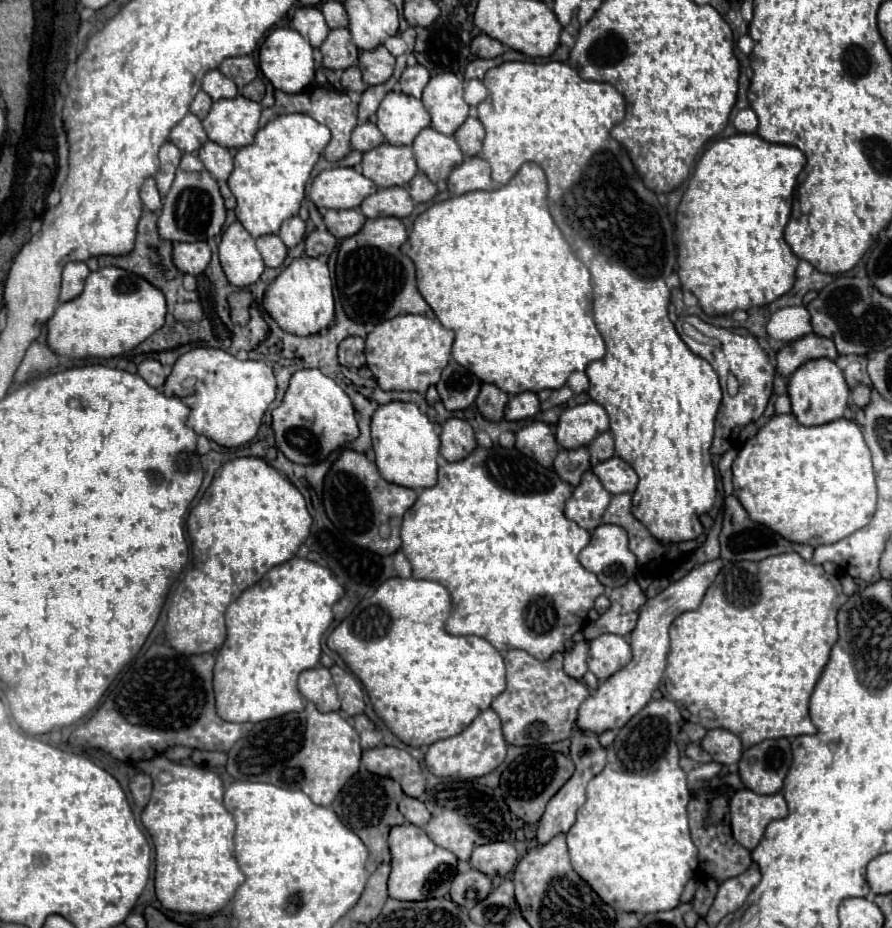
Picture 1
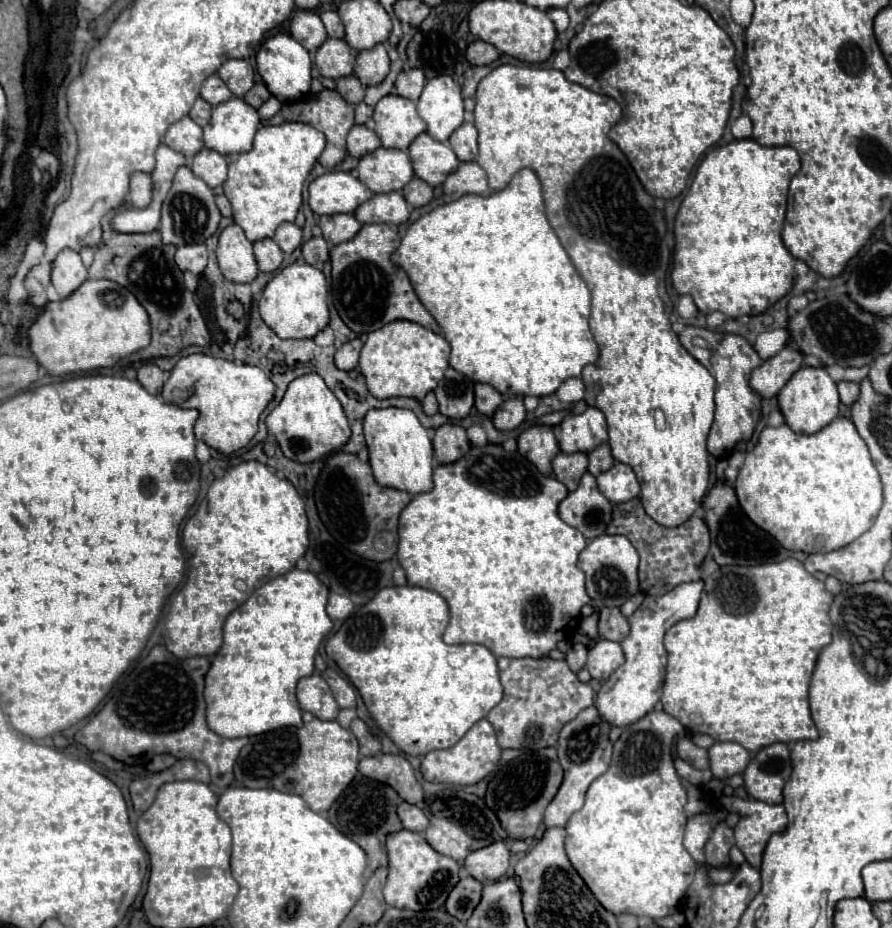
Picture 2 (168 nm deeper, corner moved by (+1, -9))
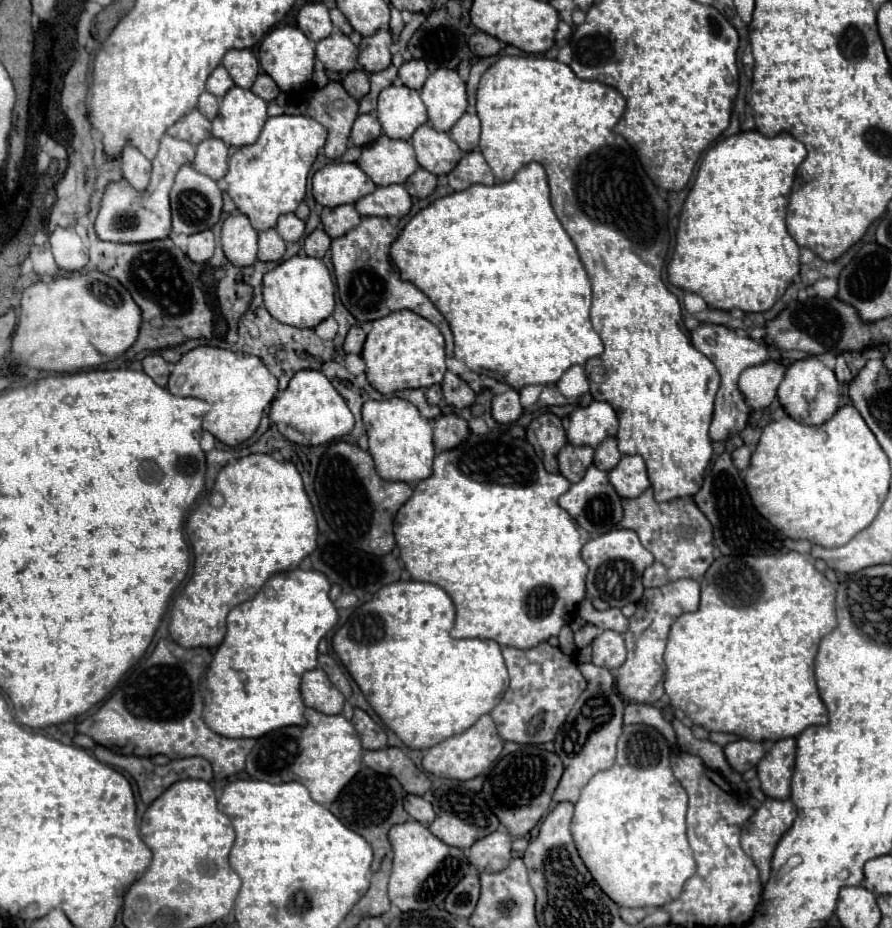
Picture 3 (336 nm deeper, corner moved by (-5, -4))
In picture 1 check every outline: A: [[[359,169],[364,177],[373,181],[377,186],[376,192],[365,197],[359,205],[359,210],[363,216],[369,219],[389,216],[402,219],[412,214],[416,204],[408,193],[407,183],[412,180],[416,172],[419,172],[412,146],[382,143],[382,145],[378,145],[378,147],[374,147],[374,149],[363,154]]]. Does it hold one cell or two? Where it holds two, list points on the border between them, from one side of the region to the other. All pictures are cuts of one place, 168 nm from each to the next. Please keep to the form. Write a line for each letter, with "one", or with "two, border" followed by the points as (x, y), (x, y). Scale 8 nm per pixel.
A: two, border (406, 186), (392, 185), (377, 188)

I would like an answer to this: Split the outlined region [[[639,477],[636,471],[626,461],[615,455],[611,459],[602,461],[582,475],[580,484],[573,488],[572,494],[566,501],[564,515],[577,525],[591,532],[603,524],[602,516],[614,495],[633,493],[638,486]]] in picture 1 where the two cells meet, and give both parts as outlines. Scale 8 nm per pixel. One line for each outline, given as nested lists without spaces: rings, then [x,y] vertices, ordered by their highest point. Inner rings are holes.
[[[616,455],[596,466],[591,466],[591,471],[597,475],[606,492],[612,496],[633,493],[639,483],[636,471]]]
[[[586,470],[580,484],[573,488],[566,501],[564,515],[577,525],[591,532],[603,524],[602,516],[613,496],[607,493],[596,474]]]

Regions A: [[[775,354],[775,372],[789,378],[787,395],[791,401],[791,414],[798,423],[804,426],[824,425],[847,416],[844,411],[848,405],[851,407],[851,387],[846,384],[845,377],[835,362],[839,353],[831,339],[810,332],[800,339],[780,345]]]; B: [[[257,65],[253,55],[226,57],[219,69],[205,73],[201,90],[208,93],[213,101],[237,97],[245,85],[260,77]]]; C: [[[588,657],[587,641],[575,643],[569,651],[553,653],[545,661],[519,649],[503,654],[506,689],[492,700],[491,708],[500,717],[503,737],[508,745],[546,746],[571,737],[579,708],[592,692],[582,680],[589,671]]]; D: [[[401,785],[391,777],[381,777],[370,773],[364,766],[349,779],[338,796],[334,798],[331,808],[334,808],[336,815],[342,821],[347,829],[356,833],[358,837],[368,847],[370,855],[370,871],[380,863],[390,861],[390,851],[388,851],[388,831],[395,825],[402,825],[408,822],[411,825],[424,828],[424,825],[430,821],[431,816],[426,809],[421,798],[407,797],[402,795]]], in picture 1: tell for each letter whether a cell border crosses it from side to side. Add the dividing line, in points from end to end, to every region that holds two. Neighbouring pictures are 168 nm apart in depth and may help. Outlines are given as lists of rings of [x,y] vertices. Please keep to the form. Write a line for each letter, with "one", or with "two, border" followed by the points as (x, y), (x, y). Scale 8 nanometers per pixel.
A: two, border (834, 360), (827, 357), (811, 358), (806, 360), (789, 378)
B: two, border (218, 70), (227, 76), (239, 90)
C: two, border (563, 652), (562, 667), (568, 674), (581, 680)
D: two, border (402, 795), (398, 800), (398, 809), (405, 821)

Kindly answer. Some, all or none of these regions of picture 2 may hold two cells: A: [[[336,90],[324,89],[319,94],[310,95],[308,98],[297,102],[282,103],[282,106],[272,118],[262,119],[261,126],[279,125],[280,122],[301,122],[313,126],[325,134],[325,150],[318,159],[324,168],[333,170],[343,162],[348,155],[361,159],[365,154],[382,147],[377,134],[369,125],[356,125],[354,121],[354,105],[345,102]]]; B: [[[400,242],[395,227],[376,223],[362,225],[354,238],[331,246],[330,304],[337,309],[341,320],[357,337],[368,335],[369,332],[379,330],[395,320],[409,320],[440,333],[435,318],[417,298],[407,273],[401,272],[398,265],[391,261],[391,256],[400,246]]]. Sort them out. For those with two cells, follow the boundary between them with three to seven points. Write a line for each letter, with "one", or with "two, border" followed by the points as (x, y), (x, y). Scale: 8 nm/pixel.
A: two, border (355, 125), (350, 129), (345, 139), (348, 154)
B: one

